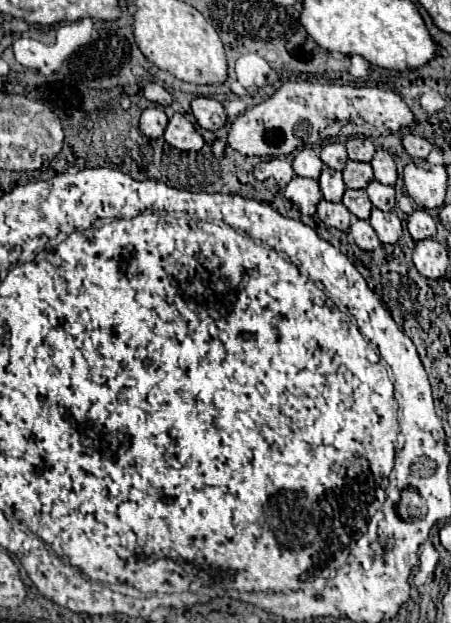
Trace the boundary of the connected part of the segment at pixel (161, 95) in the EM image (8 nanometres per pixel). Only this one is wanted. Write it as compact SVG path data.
M148 83L148 85L144 87L144 97L146 97L148 101L160 105L160 107L168 107L168 105L172 103L172 95L170 95L162 85L158 85L158 83Z

